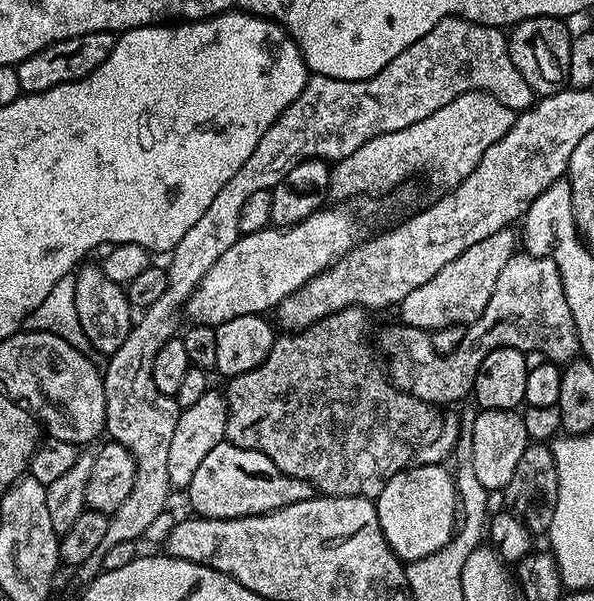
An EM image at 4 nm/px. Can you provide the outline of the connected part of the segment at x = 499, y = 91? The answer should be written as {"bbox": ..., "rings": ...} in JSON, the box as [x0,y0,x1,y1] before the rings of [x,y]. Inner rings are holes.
{"bbox":[77,16,537,582],"rings":[[[447,16],[441,22],[437,22],[437,26],[433,26],[433,30],[429,30],[429,34],[425,34],[425,38],[417,38],[417,42],[413,42],[413,46],[401,50],[401,54],[397,54],[397,58],[393,58],[393,62],[389,62],[389,66],[385,66],[385,70],[373,74],[373,78],[365,78],[364,80],[338,80],[337,78],[329,78],[328,76],[312,75],[307,81],[305,90],[301,90],[301,94],[298,98],[278,116],[273,122],[273,126],[269,126],[269,130],[265,130],[261,142],[257,142],[257,150],[253,150],[253,154],[249,154],[249,159],[246,160],[245,166],[241,166],[241,170],[237,170],[237,174],[233,174],[233,178],[229,178],[229,182],[225,182],[225,186],[221,186],[221,191],[218,192],[217,198],[213,198],[209,210],[205,210],[205,214],[201,214],[201,218],[197,218],[197,223],[191,227],[189,234],[185,234],[185,238],[181,238],[181,242],[177,242],[177,246],[169,253],[171,265],[167,264],[165,268],[168,276],[167,289],[164,294],[161,295],[161,298],[157,299],[157,302],[153,302],[151,306],[146,308],[142,315],[140,315],[143,316],[140,320],[138,317],[138,319],[132,323],[131,332],[125,338],[125,342],[121,342],[119,349],[106,361],[107,369],[105,367],[102,369],[101,375],[103,385],[105,386],[105,414],[107,415],[105,432],[114,443],[125,446],[129,450],[129,454],[133,454],[133,458],[135,459],[135,477],[133,478],[133,490],[129,490],[129,498],[125,498],[125,502],[121,502],[121,506],[117,506],[117,510],[110,513],[109,530],[105,530],[105,539],[102,540],[99,551],[94,552],[84,564],[79,565],[77,575],[80,576],[80,581],[86,582],[99,575],[103,566],[102,552],[109,550],[109,546],[117,546],[117,542],[125,542],[126,540],[138,541],[140,539],[139,536],[145,535],[146,532],[154,526],[155,519],[166,510],[167,499],[173,495],[173,489],[169,482],[169,441],[173,438],[173,430],[177,430],[177,418],[179,417],[181,409],[179,403],[175,401],[175,397],[166,396],[165,394],[161,394],[161,390],[157,390],[157,386],[153,382],[153,362],[157,358],[161,346],[168,344],[176,333],[180,331],[179,316],[181,320],[181,313],[184,311],[187,300],[193,294],[195,287],[201,282],[201,278],[205,278],[209,266],[213,266],[213,262],[217,262],[217,258],[221,258],[221,254],[225,254],[225,250],[229,250],[229,246],[233,246],[233,242],[239,240],[241,235],[239,231],[241,206],[245,206],[246,200],[248,200],[252,194],[257,194],[257,190],[261,190],[262,188],[268,190],[276,188],[285,178],[285,174],[289,174],[289,170],[293,170],[293,166],[297,166],[306,160],[326,160],[328,162],[344,160],[349,154],[353,154],[353,150],[365,146],[365,142],[369,142],[375,136],[389,134],[393,130],[405,130],[405,126],[413,126],[413,122],[421,122],[421,118],[429,118],[429,114],[441,110],[441,106],[449,106],[449,102],[453,102],[453,98],[457,98],[466,92],[490,92],[493,98],[497,98],[497,102],[501,102],[501,106],[509,106],[509,110],[513,110],[517,114],[527,111],[527,109],[535,103],[537,93],[529,86],[529,82],[525,82],[525,78],[521,78],[517,66],[513,66],[513,58],[509,58],[507,41],[508,37],[498,28],[490,28],[487,24],[475,24],[472,20],[461,19],[460,16]]]}

